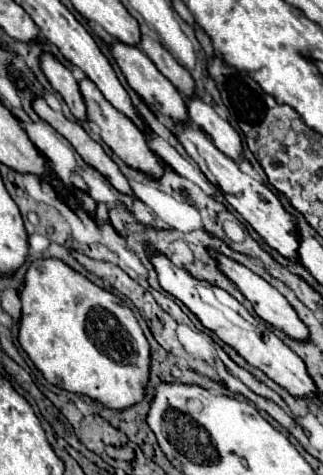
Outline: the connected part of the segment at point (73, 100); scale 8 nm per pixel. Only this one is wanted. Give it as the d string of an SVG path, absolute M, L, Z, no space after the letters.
M41 53L39 63L41 63L41 71L45 73L47 81L63 97L71 113L77 119L87 119L87 115L83 113L83 99L79 97L79 85L75 85L73 73L65 65L61 65L51 53Z

